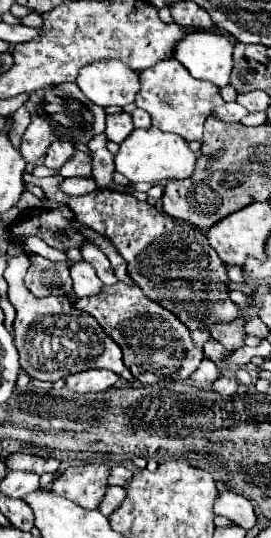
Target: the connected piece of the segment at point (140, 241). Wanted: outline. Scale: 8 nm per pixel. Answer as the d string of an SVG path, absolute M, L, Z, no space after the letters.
M25 172L23 180L25 184L39 186L49 200L67 204L77 222L105 234L125 258L127 272L143 294L173 312L191 332L211 328L215 322L233 322L237 318L237 306L229 298L227 266L217 252L213 252L207 236L199 228L193 228L193 224L175 220L127 192L93 190L85 196L65 196L59 192L61 176L35 178Z

